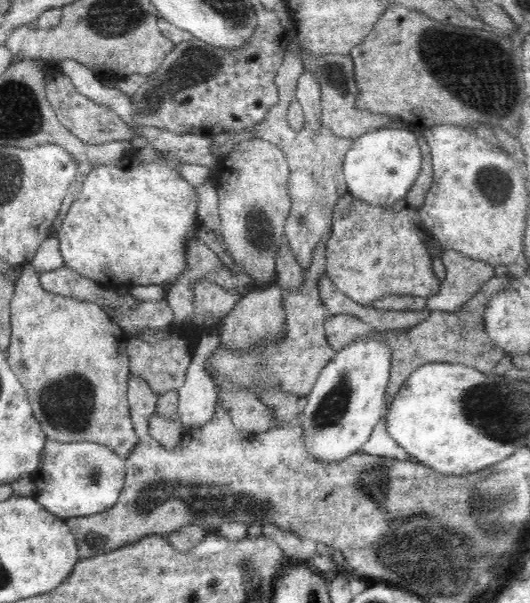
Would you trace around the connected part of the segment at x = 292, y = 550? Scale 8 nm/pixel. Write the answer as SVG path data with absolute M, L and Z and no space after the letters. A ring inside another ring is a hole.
M263 524L260 532L267 540L272 540L281 547L290 564L308 563L315 556L317 542L309 540L308 537L300 538L300 536L281 530L275 524Z

